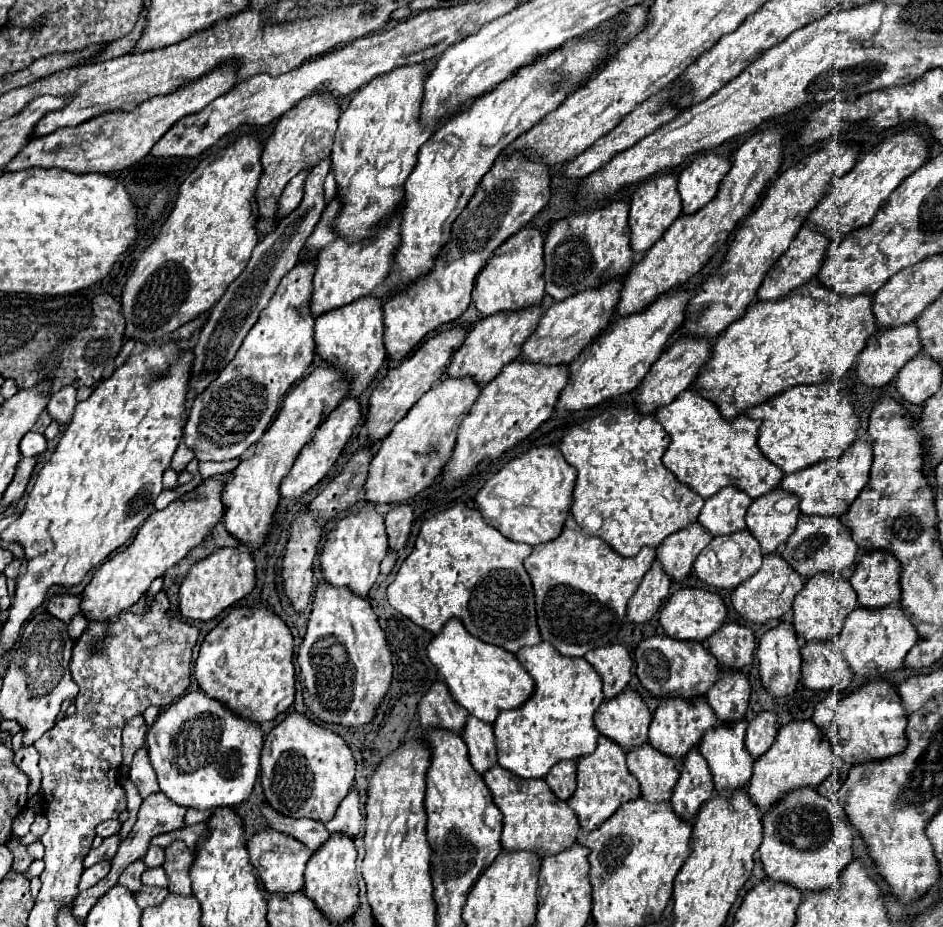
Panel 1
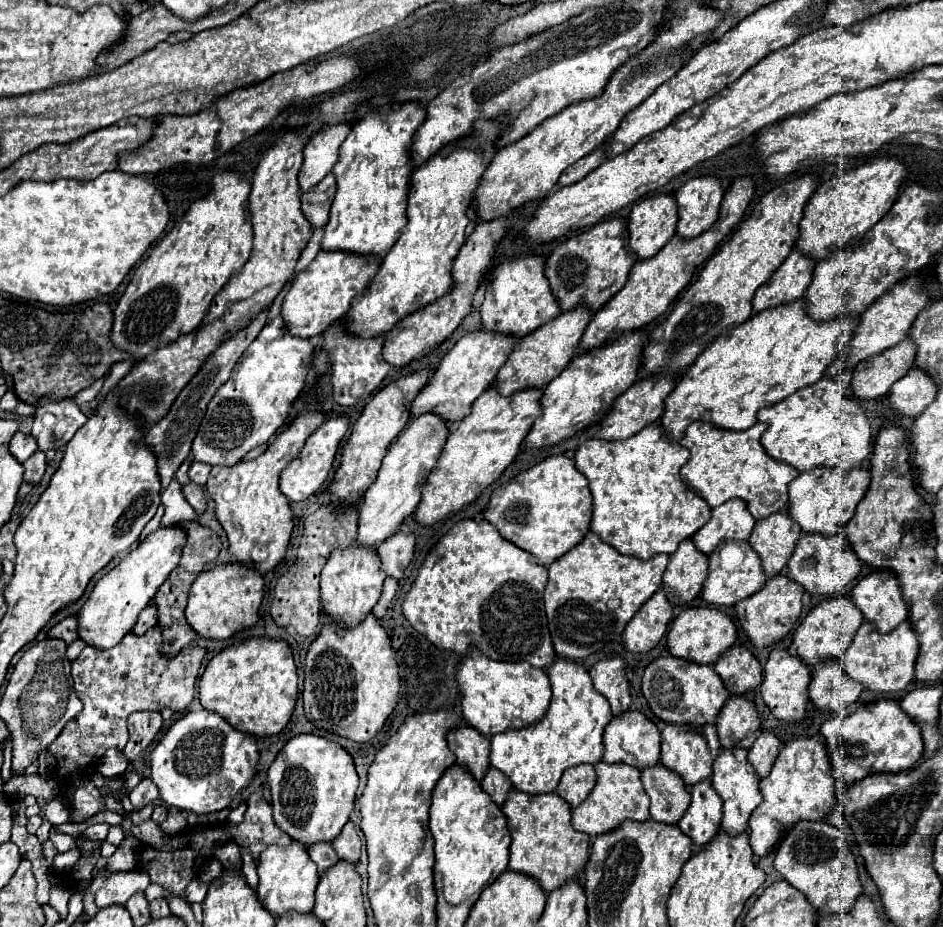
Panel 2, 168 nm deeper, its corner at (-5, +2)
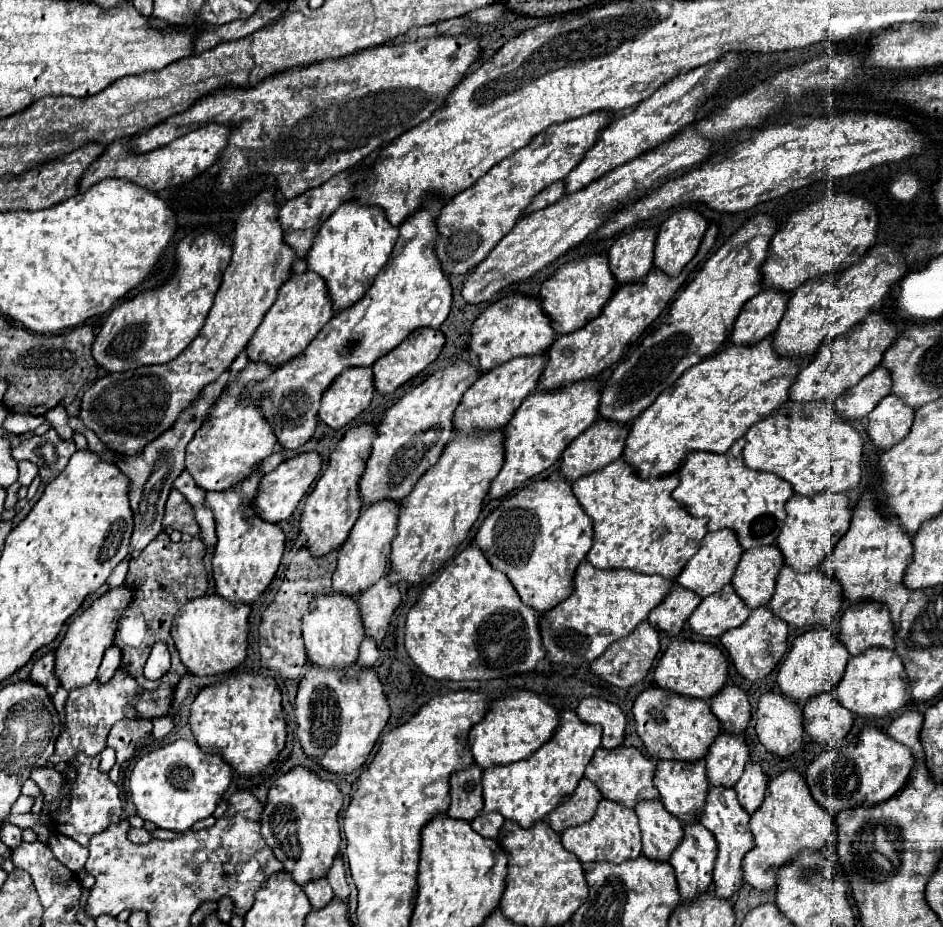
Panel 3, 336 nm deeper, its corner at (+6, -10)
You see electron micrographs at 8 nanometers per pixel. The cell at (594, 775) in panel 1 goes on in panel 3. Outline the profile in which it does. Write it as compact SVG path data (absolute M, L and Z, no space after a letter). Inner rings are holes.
M603 799L597 807L595 817L589 823L579 827L569 827L563 831L561 843L567 851L575 853L581 863L595 863L595 861L621 863L623 859L637 859L641 855L639 821L633 809L627 809L621 803L609 803L607 799Z

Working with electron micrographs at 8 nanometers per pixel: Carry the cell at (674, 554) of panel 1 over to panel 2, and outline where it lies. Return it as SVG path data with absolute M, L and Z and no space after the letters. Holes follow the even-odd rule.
M684 539L678 551L670 555L670 563L664 571L664 591L670 603L684 605L692 601L702 589L708 573L708 557L696 549L692 539Z

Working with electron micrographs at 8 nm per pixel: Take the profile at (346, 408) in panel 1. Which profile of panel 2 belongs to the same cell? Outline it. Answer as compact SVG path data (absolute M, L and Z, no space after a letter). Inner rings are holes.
M336 415L336 417L328 419L328 421L324 421L306 439L306 445L302 447L300 455L280 475L280 491L288 497L288 501L304 501L324 485L324 481L326 481L326 477L328 477L328 473L330 473L330 469L334 465L334 457L338 453L340 441L346 435L348 427L350 427L348 415Z

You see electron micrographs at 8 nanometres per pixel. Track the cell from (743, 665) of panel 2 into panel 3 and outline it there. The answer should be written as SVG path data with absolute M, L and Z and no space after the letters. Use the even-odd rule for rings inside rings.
M725 685L713 699L711 711L719 719L725 733L743 733L751 721L751 707L747 695L737 685Z

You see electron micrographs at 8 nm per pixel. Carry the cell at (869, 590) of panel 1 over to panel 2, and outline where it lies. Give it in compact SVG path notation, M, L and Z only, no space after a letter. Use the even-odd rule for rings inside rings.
M888 569L864 575L852 591L852 603L856 603L864 619L876 623L876 629L882 633L892 631L898 623L908 619L900 579Z

